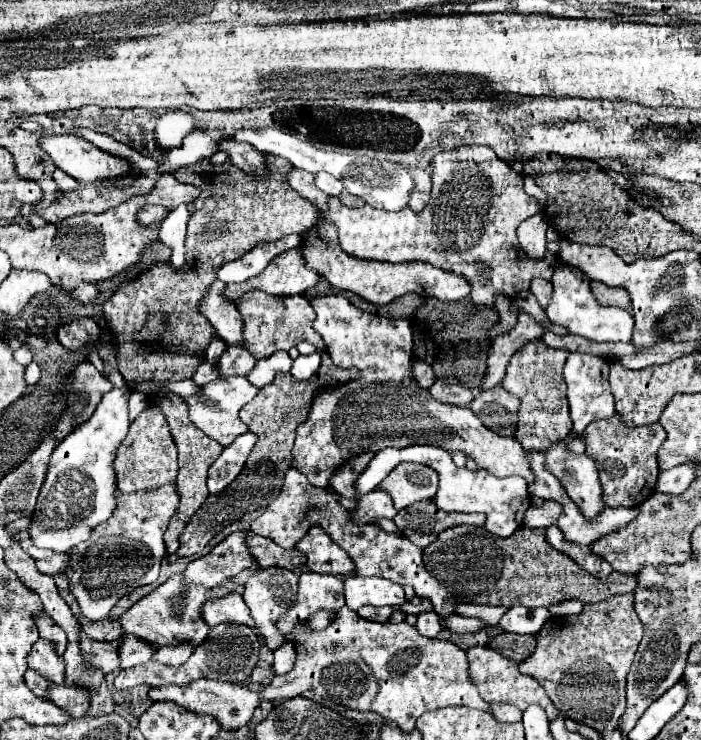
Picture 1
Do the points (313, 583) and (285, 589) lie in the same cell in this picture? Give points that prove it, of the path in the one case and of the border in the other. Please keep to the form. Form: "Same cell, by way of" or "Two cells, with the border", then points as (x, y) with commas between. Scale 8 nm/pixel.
Two cells, with the border (278, 628), (277, 620), (280, 620), (280, 617), (286, 611), (289, 611), (289, 608), (295, 603), (298, 592), (299, 573)

